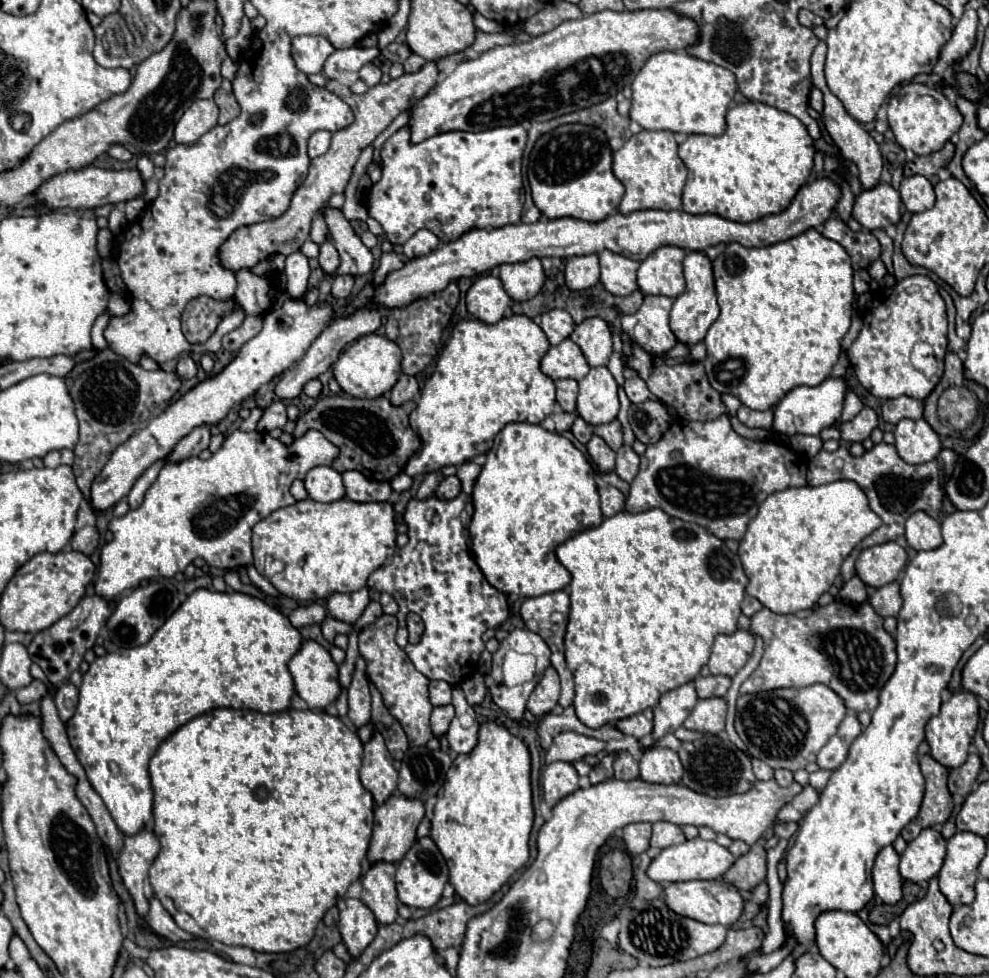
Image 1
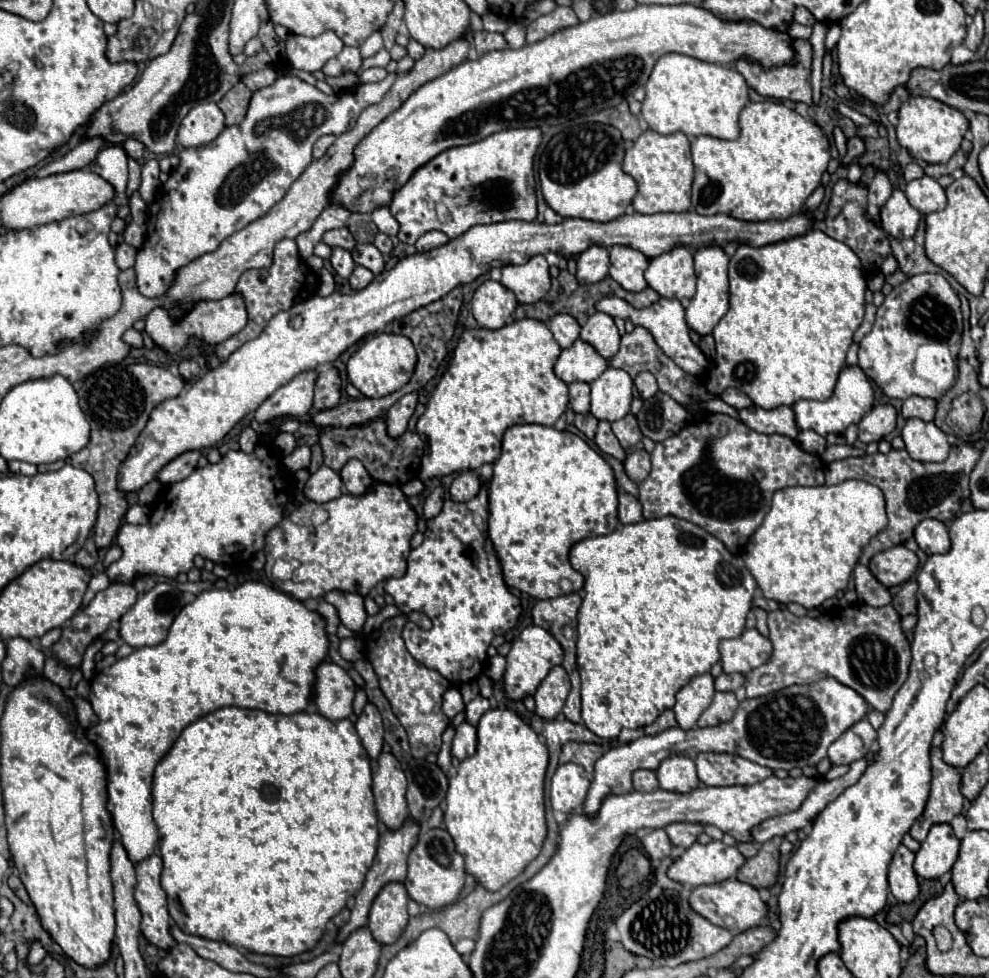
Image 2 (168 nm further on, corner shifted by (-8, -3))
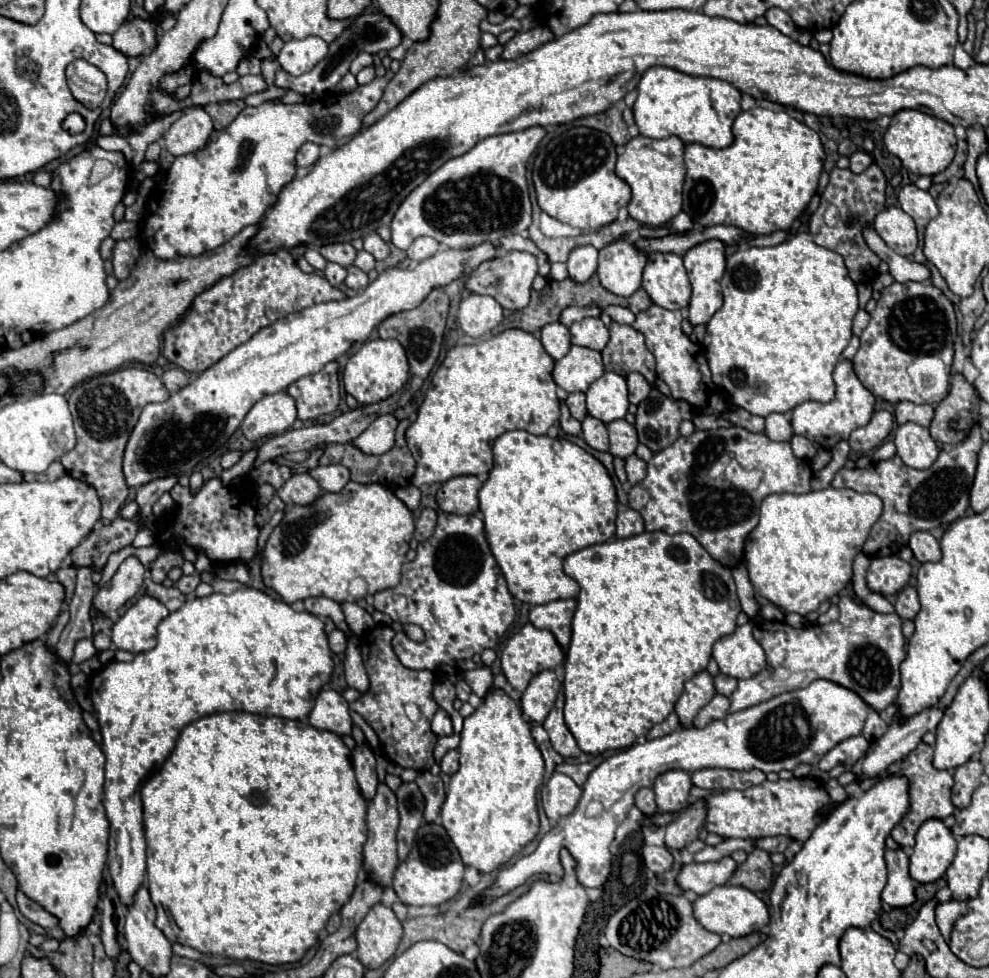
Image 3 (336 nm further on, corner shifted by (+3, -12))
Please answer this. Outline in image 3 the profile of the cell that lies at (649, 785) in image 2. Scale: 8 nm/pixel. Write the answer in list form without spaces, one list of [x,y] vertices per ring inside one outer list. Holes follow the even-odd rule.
[[[641,788],[641,790],[635,794],[635,806],[637,806],[643,814],[653,814],[653,812],[657,810],[653,790],[651,790],[651,788]]]

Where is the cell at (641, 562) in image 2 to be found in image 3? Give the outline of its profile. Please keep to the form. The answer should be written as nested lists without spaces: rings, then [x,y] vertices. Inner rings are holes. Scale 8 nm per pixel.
[[[641,532],[629,538],[611,538],[601,544],[593,544],[587,548],[581,548],[573,554],[569,554],[563,560],[565,574],[571,576],[581,592],[577,596],[577,610],[573,616],[573,632],[571,632],[571,644],[565,660],[565,680],[563,680],[563,690],[565,690],[565,724],[571,730],[571,734],[577,740],[577,746],[587,752],[587,754],[601,754],[605,750],[623,750],[637,740],[641,740],[655,724],[663,722],[671,712],[679,696],[683,694],[683,684],[691,676],[703,672],[711,660],[711,648],[713,644],[735,632],[735,620],[741,612],[739,598],[735,594],[735,580],[731,576],[731,570],[713,560],[707,550],[691,536],[691,534],[665,534],[665,532]]]

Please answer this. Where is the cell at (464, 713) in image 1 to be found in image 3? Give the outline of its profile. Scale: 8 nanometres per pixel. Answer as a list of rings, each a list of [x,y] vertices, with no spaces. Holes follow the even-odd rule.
[[[449,750],[449,752],[443,756],[443,760],[441,760],[441,770],[451,776],[457,768],[459,768],[459,752],[457,752],[457,750]]]

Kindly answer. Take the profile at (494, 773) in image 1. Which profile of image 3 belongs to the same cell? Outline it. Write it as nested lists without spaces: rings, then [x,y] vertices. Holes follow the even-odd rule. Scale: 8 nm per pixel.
[[[491,690],[483,704],[465,718],[459,754],[461,766],[451,776],[441,820],[463,864],[489,874],[507,864],[537,836],[537,788],[545,764],[531,738],[529,724],[503,690]]]

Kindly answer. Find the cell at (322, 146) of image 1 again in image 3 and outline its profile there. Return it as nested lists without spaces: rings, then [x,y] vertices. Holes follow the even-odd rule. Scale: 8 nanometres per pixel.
[[[307,142],[301,146],[297,154],[297,166],[311,166],[315,164],[315,160],[319,160],[319,156],[321,156],[321,146]]]

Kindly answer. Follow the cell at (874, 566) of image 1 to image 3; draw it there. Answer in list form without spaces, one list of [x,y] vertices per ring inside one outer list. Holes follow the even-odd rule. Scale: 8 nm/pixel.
[[[897,556],[873,558],[867,570],[867,586],[883,596],[897,594],[911,578],[911,566]]]

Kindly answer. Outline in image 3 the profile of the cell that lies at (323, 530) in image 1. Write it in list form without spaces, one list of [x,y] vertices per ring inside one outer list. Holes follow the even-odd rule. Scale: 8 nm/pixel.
[[[349,482],[341,492],[325,492],[309,506],[289,506],[281,524],[271,532],[263,558],[261,558],[261,576],[267,588],[273,588],[283,602],[293,604],[311,596],[327,596],[335,602],[357,600],[349,594],[349,584],[355,578],[367,582],[367,592],[375,594],[399,584],[401,566],[409,550],[409,540],[413,538],[415,524],[411,510],[387,488],[381,484],[357,484]]]

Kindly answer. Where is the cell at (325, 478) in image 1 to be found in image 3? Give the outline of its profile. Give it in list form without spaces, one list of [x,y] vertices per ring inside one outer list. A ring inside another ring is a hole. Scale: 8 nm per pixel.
[[[297,474],[297,476],[291,476],[281,488],[279,488],[279,498],[285,502],[285,504],[313,504],[319,494],[321,494],[321,488],[319,488],[319,482],[311,476],[311,474]]]

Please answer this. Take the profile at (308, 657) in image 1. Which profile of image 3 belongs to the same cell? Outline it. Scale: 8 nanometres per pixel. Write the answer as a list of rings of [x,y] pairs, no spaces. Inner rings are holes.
[[[323,688],[317,698],[315,706],[309,714],[309,724],[319,730],[329,730],[335,734],[351,734],[351,716],[347,700],[333,688]]]

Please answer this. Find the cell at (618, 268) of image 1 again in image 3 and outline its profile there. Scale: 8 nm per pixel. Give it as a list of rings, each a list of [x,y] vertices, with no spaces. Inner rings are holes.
[[[615,240],[599,250],[597,276],[609,292],[627,298],[641,288],[645,264],[647,254],[639,252],[629,240]]]

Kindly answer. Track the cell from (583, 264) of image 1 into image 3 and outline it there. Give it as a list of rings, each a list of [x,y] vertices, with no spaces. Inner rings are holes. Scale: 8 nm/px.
[[[593,246],[575,248],[567,260],[567,268],[569,278],[583,284],[583,280],[589,280],[597,272],[597,250]]]

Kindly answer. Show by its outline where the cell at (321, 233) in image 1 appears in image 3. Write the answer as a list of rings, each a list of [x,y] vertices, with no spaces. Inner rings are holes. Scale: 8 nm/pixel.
[[[347,242],[347,244],[327,244],[327,246],[323,246],[319,252],[321,252],[321,256],[323,256],[325,260],[337,262],[337,264],[341,264],[341,266],[353,264],[355,254],[357,254],[357,250],[355,250],[349,242]]]

